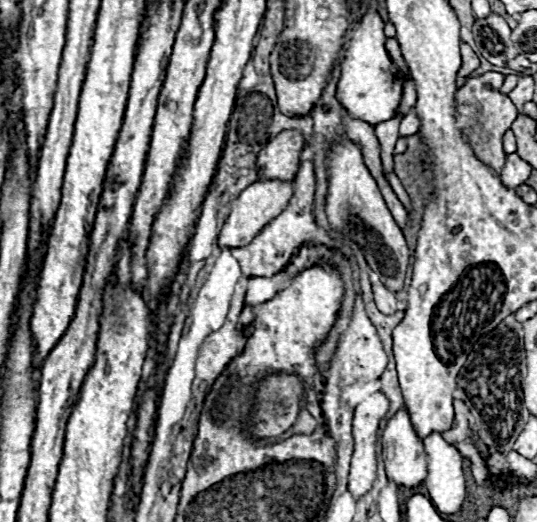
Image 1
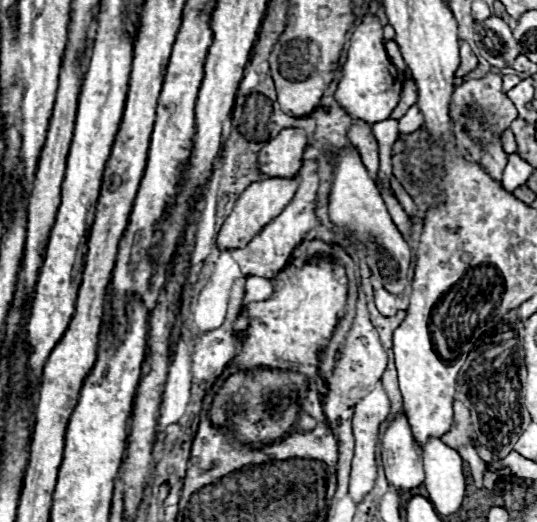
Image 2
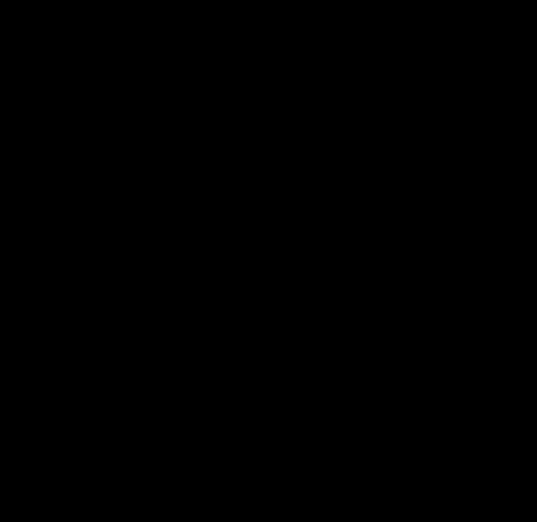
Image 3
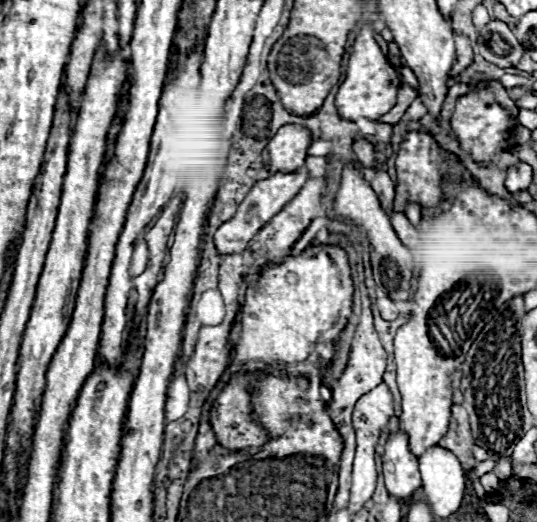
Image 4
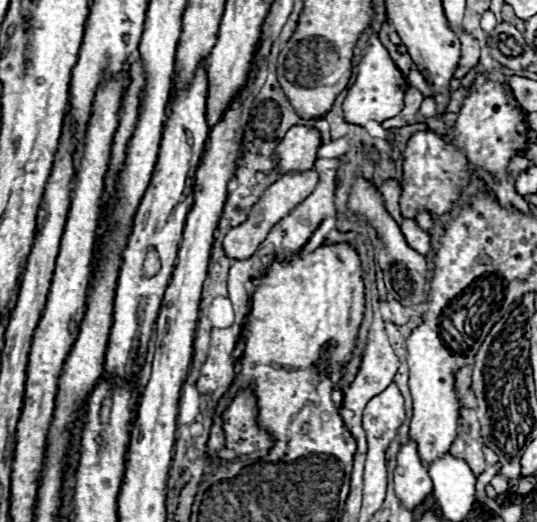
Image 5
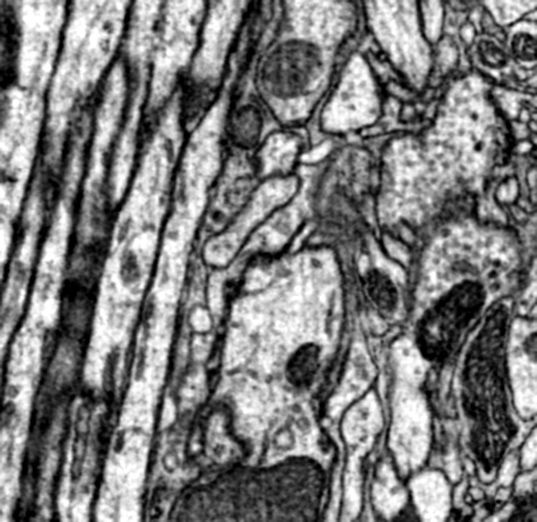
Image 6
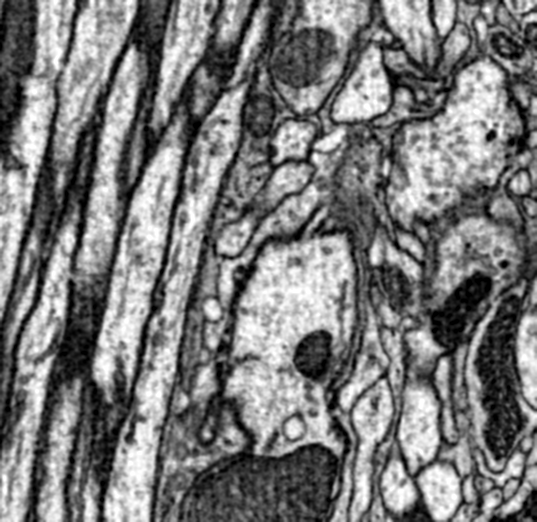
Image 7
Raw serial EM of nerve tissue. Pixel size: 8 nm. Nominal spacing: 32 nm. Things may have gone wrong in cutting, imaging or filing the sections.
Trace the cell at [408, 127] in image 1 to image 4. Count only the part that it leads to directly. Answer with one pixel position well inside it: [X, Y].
[415, 113]

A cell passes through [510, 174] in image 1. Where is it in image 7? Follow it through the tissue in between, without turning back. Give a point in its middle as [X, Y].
[520, 184]

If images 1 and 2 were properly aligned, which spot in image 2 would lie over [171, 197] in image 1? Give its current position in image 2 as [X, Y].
[171, 197]

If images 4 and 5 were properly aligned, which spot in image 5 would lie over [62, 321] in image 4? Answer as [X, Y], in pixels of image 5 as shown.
[72, 326]

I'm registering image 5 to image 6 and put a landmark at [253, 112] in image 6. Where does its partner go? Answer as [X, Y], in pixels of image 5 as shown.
[274, 105]

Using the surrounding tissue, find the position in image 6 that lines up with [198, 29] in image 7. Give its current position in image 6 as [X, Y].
[185, 40]

